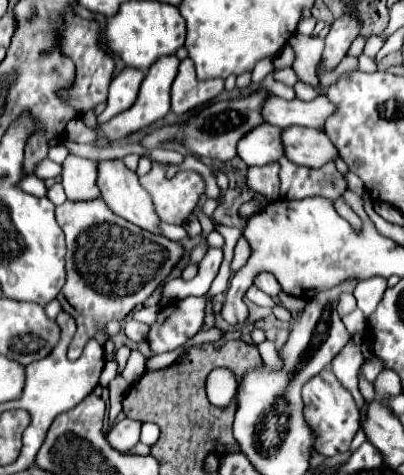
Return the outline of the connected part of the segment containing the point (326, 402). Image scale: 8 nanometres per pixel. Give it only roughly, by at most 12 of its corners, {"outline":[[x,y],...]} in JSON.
{"outline":[[327,368],[303,386],[313,450],[347,452],[359,408]]}

